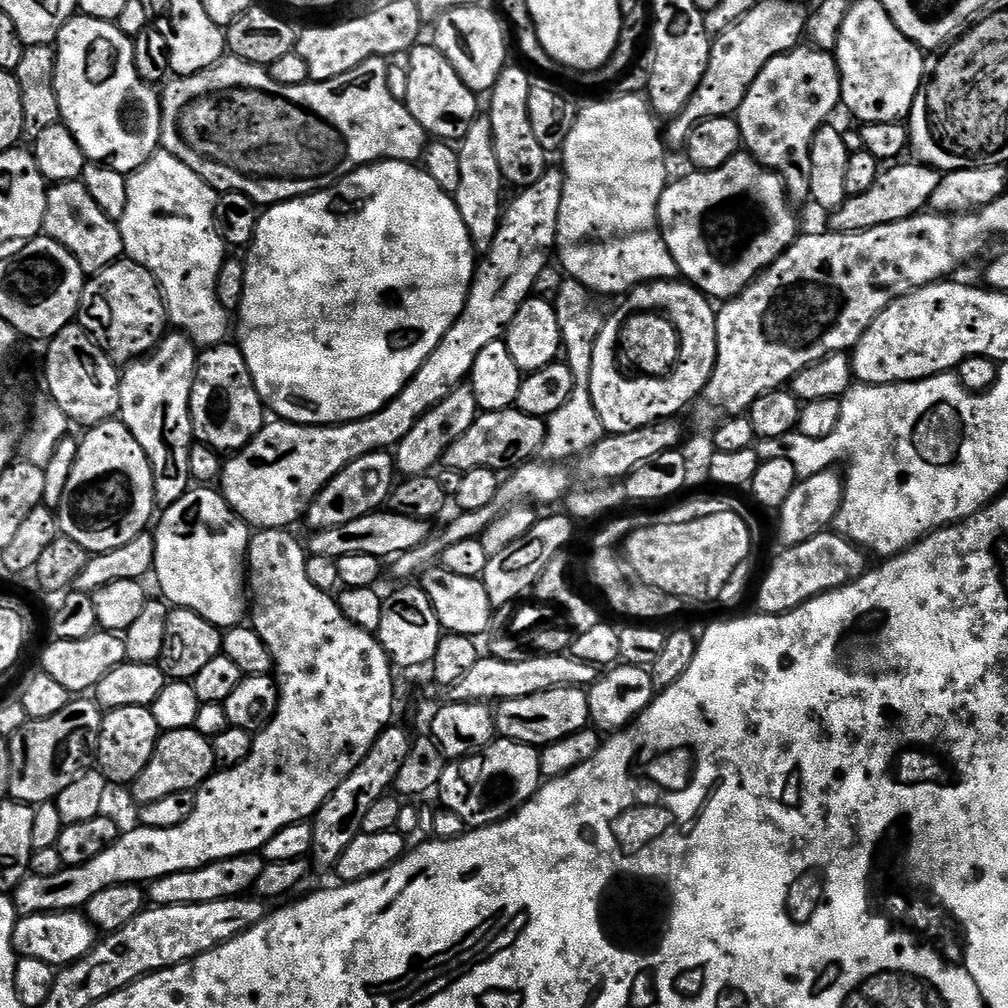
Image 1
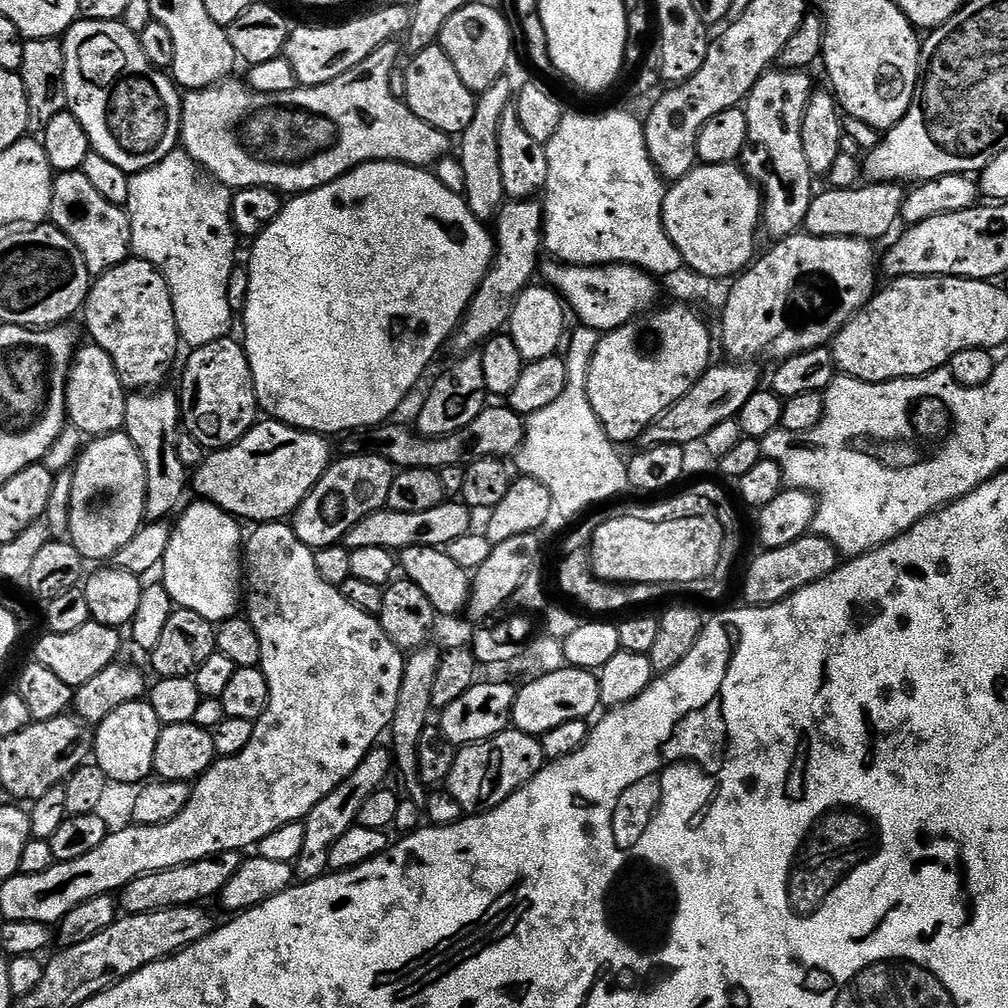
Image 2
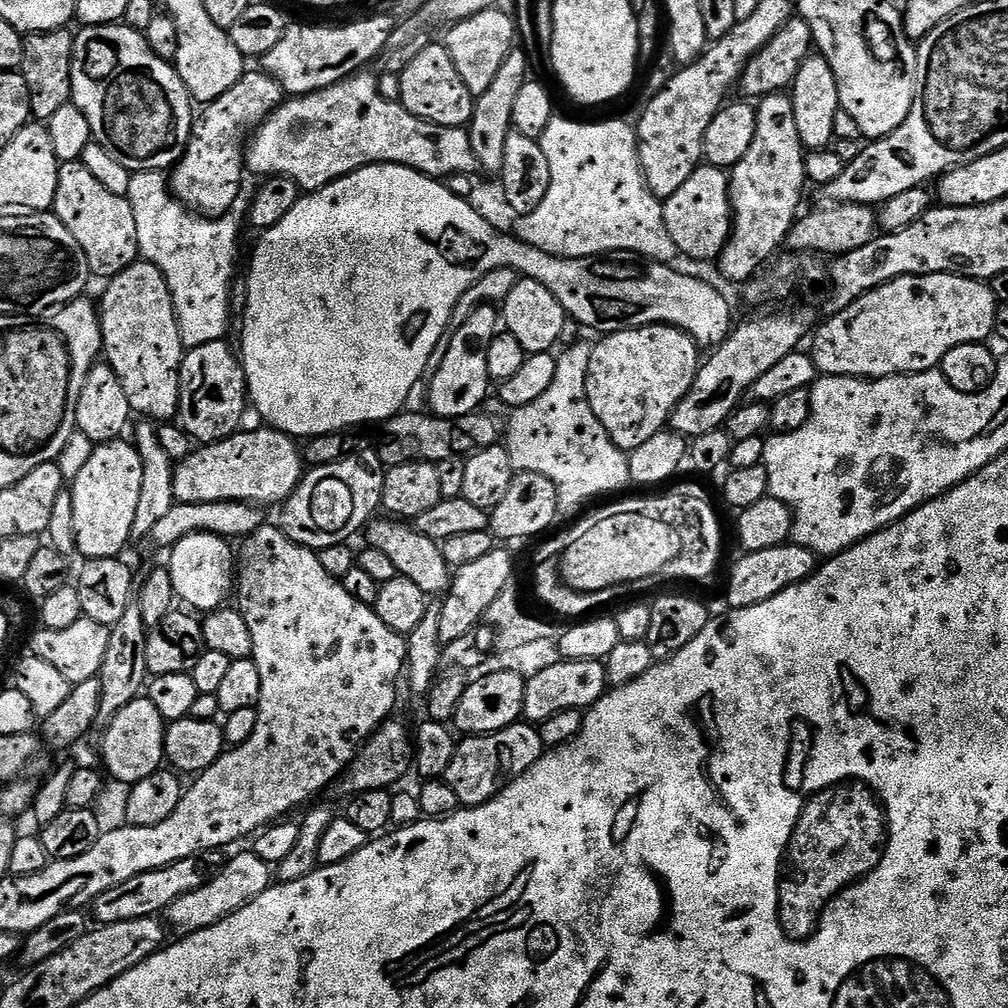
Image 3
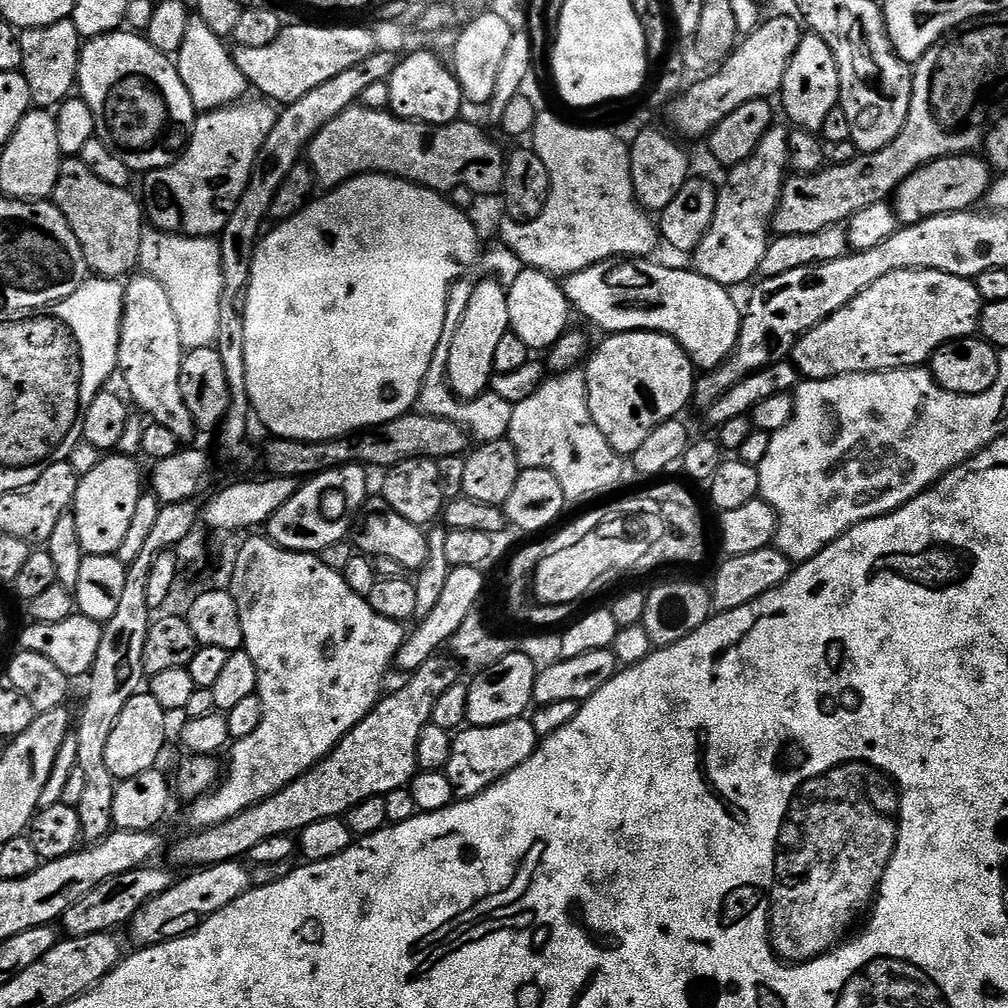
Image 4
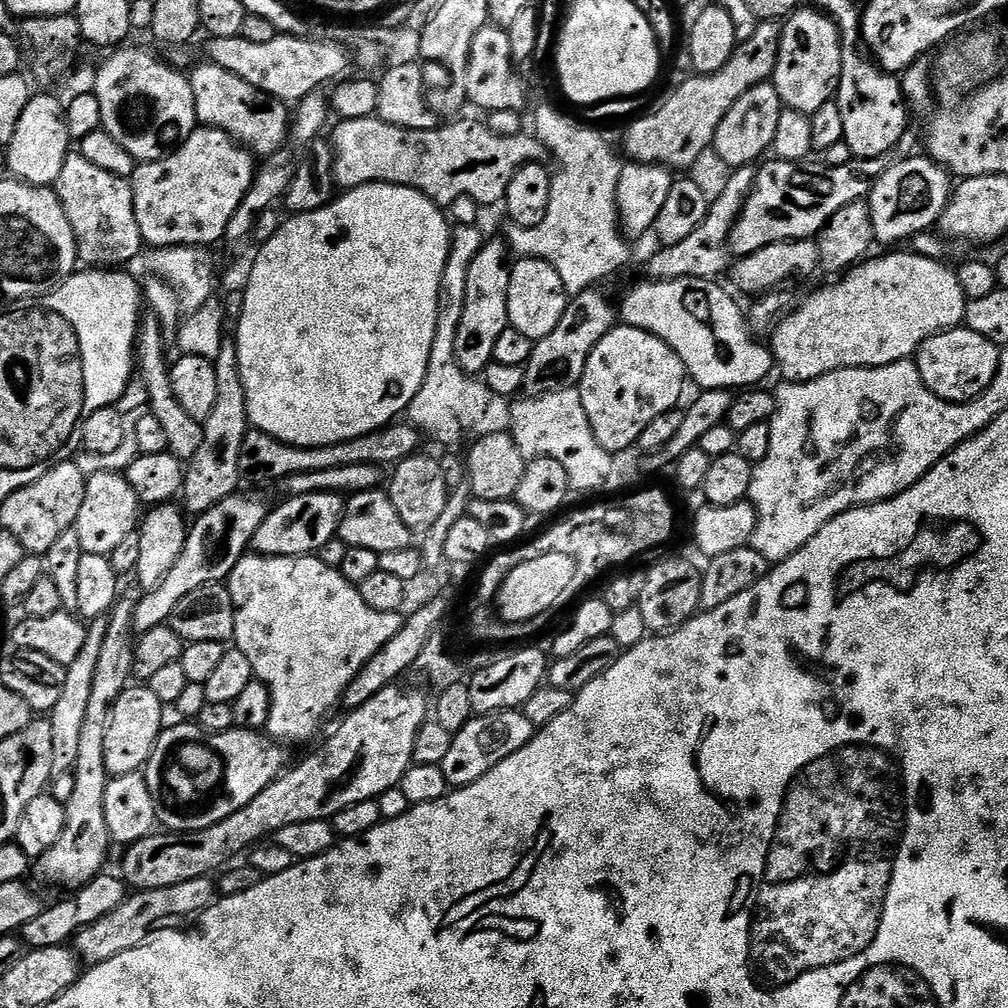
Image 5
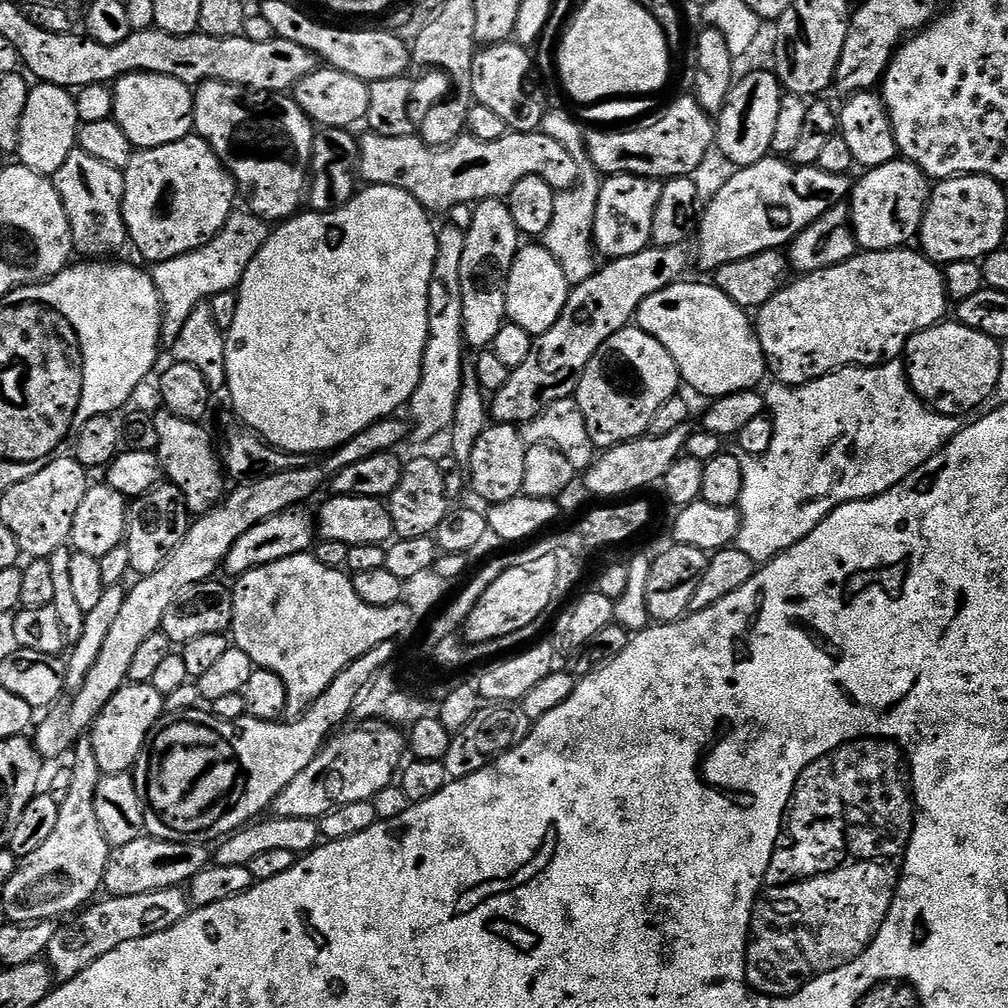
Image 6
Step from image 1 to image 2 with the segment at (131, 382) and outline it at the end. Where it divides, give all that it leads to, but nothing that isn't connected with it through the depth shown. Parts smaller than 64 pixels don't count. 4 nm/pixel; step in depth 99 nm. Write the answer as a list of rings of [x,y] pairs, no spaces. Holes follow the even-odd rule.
[[[140,390],[129,395],[126,402],[126,422],[123,426],[123,431],[134,442],[138,454],[142,454],[142,462],[146,466],[144,519],[148,522],[167,521],[185,503],[184,491],[187,493],[190,488],[190,472],[182,466],[176,445],[178,429],[182,424],[180,401],[175,391],[160,391],[164,390]]]

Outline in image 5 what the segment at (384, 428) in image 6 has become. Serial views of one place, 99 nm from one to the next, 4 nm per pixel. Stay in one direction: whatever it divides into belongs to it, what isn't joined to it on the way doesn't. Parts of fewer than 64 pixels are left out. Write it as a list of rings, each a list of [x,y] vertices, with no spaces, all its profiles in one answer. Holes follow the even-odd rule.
[[[233,494],[218,502],[210,510],[191,521],[186,538],[186,546],[182,546],[182,554],[178,554],[178,562],[166,578],[152,592],[144,592],[134,610],[133,629],[137,633],[154,630],[154,626],[168,623],[170,614],[190,590],[198,590],[198,586],[206,586],[227,581],[242,557],[249,551],[258,526],[267,518],[270,504],[260,496],[240,496]]]

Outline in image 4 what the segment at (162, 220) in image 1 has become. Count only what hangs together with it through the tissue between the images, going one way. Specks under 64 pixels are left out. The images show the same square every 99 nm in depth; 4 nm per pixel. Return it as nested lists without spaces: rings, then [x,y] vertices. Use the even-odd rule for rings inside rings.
[[[159,230],[145,231],[140,247],[139,271],[146,276],[158,278],[170,294],[174,305],[174,315],[178,318],[178,334],[182,334],[182,346],[185,350],[193,348],[210,348],[215,345],[218,334],[218,305],[222,299],[222,254],[220,241],[207,236],[181,236],[175,232]]]

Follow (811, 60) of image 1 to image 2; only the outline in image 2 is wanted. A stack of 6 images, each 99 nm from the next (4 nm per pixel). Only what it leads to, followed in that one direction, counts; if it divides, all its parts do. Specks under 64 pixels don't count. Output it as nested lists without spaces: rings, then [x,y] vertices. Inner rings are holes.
[[[769,70],[750,90],[744,113],[748,127],[748,144],[744,147],[742,167],[751,180],[760,187],[762,193],[762,228],[772,235],[773,241],[795,236],[804,227],[804,219],[810,210],[814,195],[814,177],[810,166],[806,166],[806,153],[802,150],[802,122],[806,108],[812,97],[814,85],[804,70]]]

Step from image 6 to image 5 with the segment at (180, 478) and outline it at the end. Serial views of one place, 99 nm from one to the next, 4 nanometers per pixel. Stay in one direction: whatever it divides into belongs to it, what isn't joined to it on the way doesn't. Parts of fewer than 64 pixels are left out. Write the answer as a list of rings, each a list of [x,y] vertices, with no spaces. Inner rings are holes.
[[[148,314],[140,321],[140,330],[136,334],[136,351],[134,353],[135,363],[138,365],[138,380],[144,383],[144,392],[148,395],[147,407],[158,418],[158,423],[162,425],[166,434],[168,451],[177,456],[180,461],[191,460],[194,454],[198,454],[198,446],[202,446],[203,423],[190,414],[186,414],[186,409],[178,403],[178,398],[174,398],[174,386],[170,386],[169,357],[164,357],[164,339],[166,333],[156,320],[156,317]]]

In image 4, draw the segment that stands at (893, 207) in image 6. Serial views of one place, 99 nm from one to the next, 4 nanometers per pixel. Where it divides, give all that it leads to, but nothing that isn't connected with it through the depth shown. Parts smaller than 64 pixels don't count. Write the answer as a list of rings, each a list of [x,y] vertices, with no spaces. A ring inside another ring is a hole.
[[[976,154],[962,156],[943,156],[940,160],[930,162],[907,176],[896,187],[894,207],[896,217],[901,225],[922,222],[931,216],[947,212],[967,212],[975,209],[976,204],[985,199],[988,186],[994,179],[993,169],[987,159]]]

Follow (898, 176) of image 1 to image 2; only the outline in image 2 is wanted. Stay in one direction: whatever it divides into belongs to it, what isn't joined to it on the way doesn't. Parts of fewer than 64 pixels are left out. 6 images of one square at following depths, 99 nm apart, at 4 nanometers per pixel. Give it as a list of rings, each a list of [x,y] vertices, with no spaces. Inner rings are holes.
[[[868,182],[863,186],[854,188],[828,186],[825,189],[825,192],[817,191],[813,195],[810,202],[810,210],[804,219],[803,231],[809,236],[817,236],[818,238],[858,238],[859,240],[877,242],[876,240],[882,239],[896,223],[898,225],[901,223],[904,211],[904,197],[906,195],[906,188],[903,183],[889,182],[887,184],[878,184]]]

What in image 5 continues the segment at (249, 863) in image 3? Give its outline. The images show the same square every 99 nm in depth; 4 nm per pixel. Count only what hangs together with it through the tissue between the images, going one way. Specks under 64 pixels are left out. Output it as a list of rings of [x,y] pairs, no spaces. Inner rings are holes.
[[[203,876],[190,882],[178,882],[178,886],[166,886],[149,892],[133,891],[128,899],[122,902],[122,906],[110,910],[110,914],[106,914],[104,918],[98,918],[98,922],[90,922],[90,926],[86,926],[75,936],[76,955],[85,965],[101,964],[144,943],[153,932],[181,927],[185,922],[199,917],[200,913],[213,903],[218,888],[210,881],[208,876]]]

